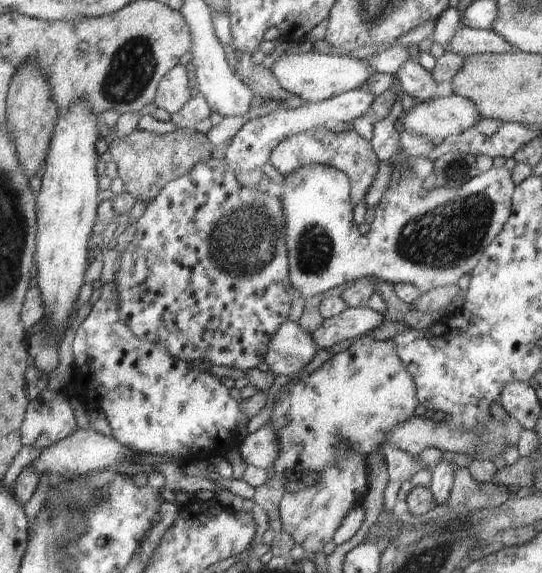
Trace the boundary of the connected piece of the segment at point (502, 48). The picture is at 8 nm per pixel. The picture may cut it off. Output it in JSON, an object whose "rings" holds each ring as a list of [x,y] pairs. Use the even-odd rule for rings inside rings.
{"rings":[[[465,26],[459,27],[448,51],[470,57],[476,54],[511,54],[517,49],[513,48],[507,39],[503,39],[495,31],[475,30]]]}

